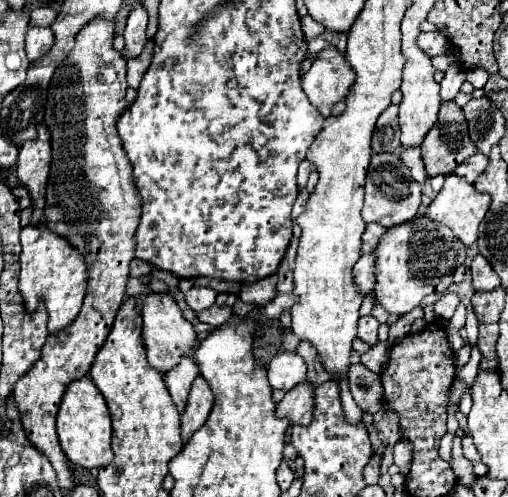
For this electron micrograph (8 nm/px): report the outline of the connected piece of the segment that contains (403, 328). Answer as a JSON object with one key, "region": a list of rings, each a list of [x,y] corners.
{"region":[[[417,307],[415,311],[411,311],[411,313],[407,313],[407,315],[399,317],[399,319],[391,325],[391,329],[389,329],[389,345],[399,343],[399,339],[403,339],[403,337],[409,333],[411,323],[413,323],[417,317],[421,317],[421,315],[423,315],[423,309],[421,309],[421,307]]]}

